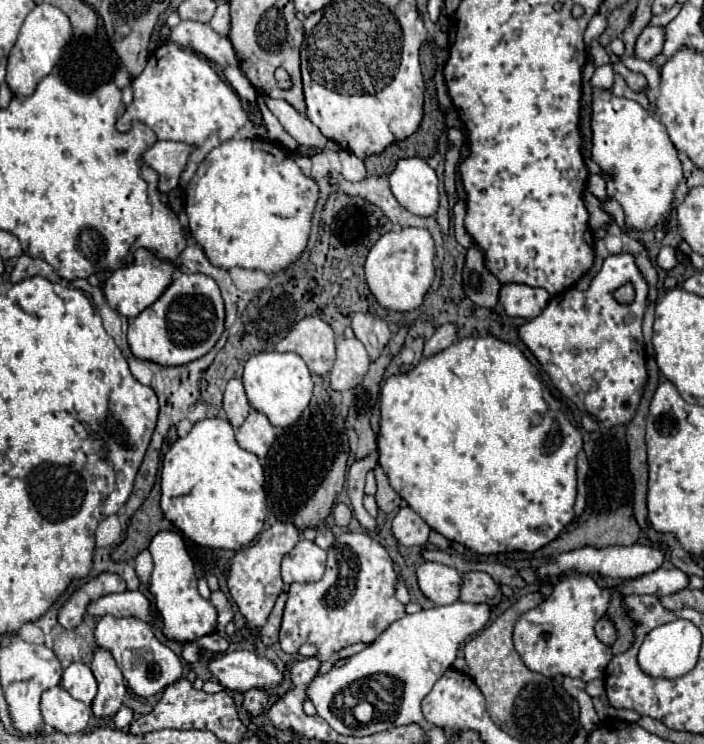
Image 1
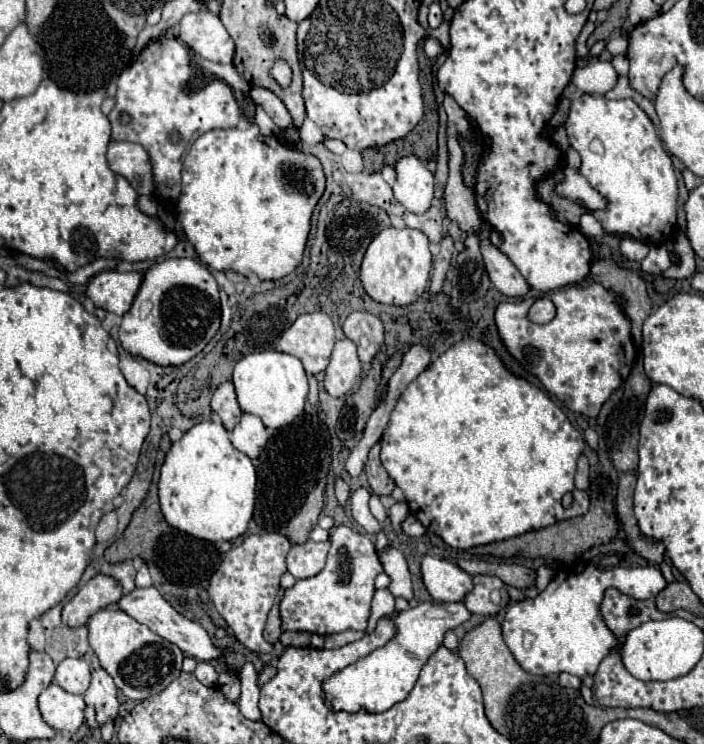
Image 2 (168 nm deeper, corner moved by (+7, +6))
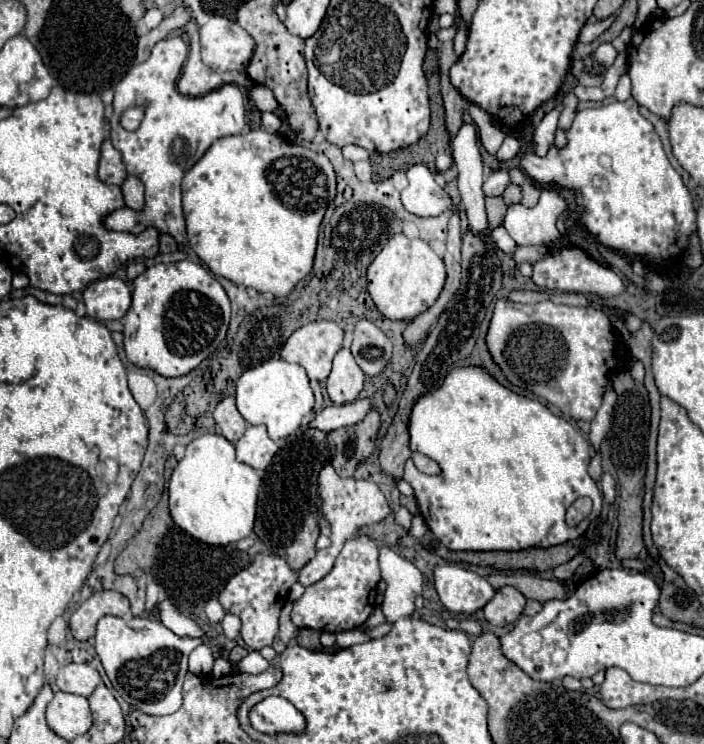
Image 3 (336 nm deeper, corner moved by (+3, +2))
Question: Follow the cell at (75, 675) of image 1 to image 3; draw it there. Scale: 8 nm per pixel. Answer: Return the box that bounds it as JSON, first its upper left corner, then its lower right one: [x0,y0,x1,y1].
[55,664,101,698]

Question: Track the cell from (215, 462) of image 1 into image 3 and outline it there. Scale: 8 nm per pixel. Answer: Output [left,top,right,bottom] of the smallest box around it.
[169,434,261,546]

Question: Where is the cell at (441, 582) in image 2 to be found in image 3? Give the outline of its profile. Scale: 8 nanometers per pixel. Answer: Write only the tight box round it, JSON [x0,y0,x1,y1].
[435,564,495,614]

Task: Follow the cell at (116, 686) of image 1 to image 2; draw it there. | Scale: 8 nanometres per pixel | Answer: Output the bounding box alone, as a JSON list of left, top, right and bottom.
[85,666,119,728]

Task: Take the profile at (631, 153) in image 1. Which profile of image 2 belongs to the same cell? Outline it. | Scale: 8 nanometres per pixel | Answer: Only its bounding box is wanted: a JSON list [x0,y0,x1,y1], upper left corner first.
[565,94,677,240]

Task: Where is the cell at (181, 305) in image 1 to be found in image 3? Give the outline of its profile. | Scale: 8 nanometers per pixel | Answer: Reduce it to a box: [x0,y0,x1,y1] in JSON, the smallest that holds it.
[123,260,231,378]

